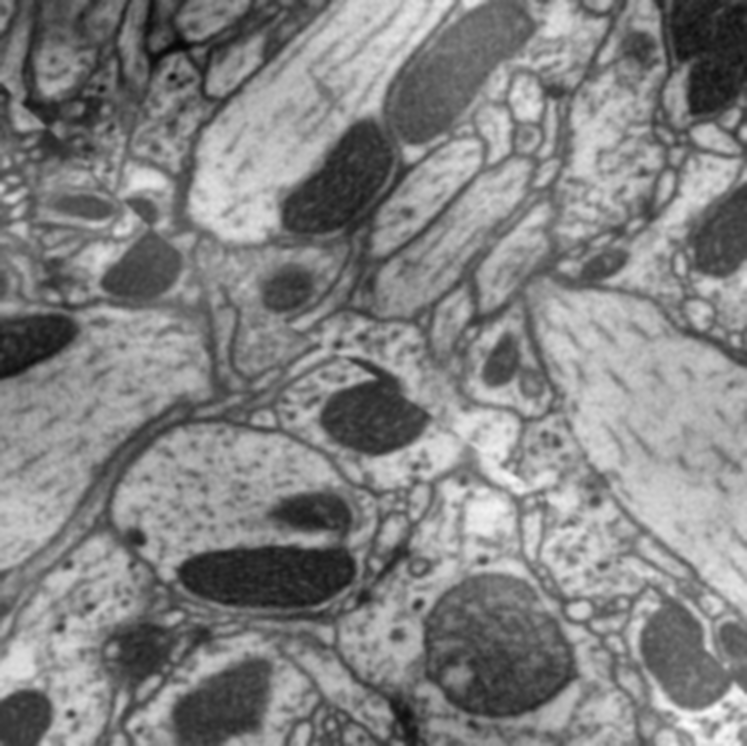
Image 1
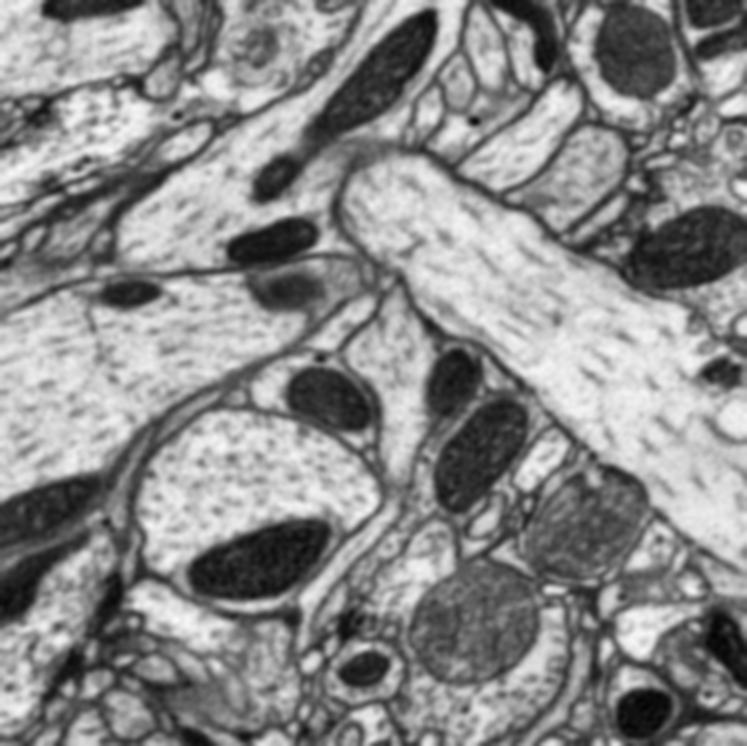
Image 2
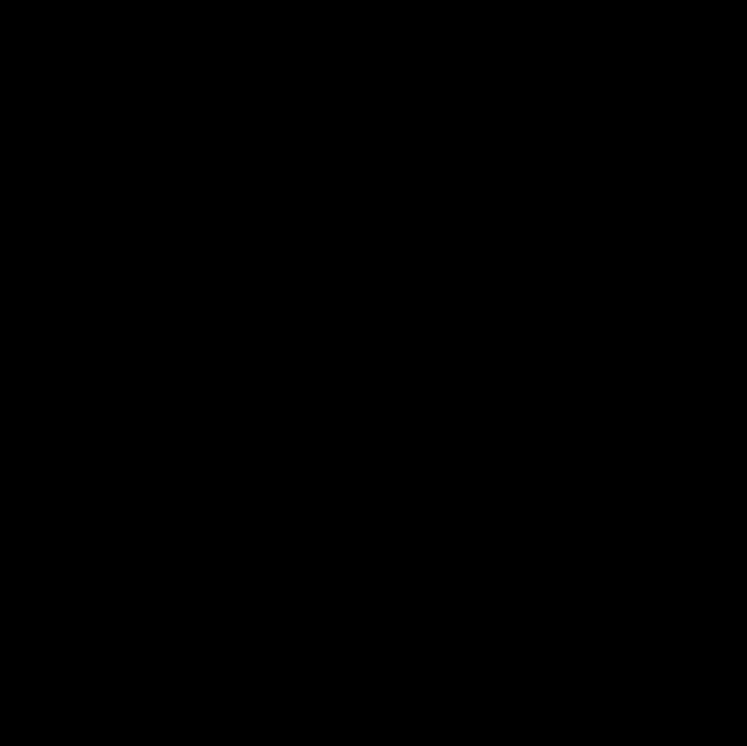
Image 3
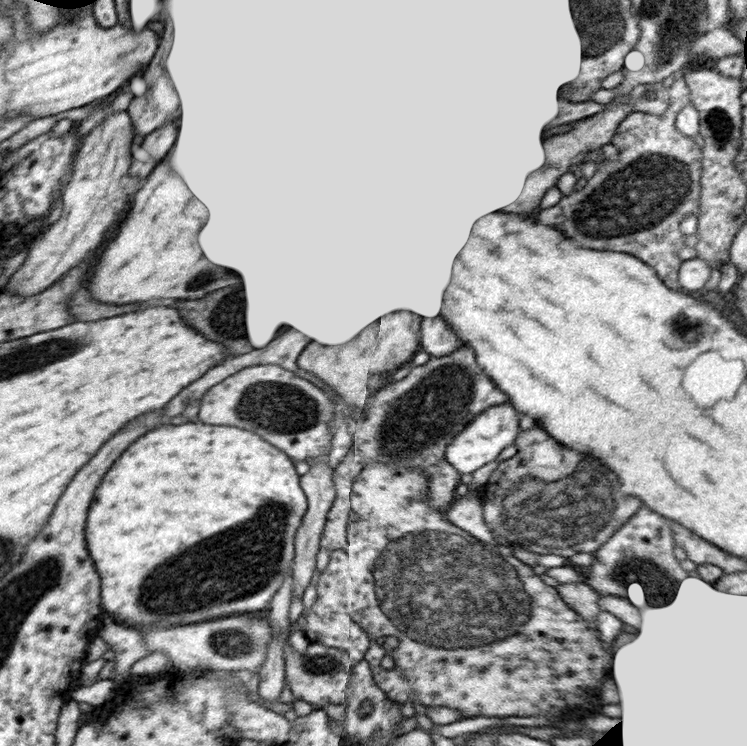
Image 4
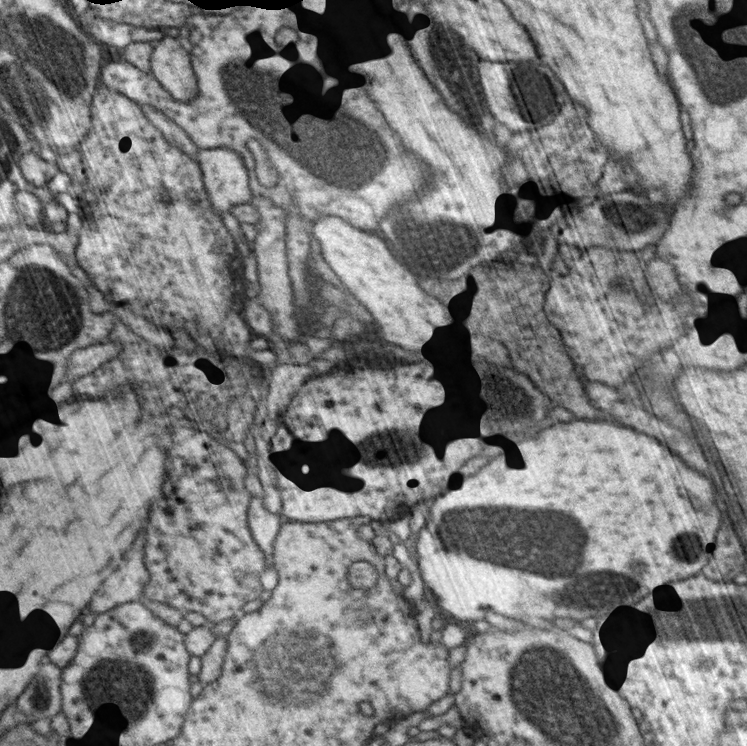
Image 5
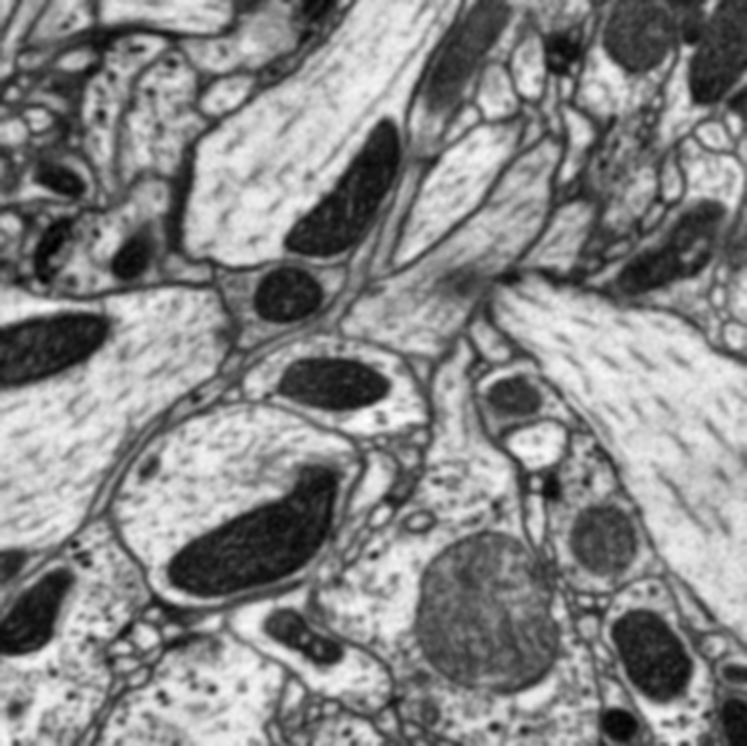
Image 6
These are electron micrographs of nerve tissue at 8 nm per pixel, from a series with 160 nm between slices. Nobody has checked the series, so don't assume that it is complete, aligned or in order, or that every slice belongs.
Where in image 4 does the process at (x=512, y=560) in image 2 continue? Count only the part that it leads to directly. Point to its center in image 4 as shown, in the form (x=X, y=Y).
(x=466, y=516)

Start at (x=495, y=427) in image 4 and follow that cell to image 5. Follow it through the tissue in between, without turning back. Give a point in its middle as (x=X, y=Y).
(x=373, y=442)

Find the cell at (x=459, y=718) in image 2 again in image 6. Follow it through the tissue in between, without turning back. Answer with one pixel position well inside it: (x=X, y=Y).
(x=472, y=617)

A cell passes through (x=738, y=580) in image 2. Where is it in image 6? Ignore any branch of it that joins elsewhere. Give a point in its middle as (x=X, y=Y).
(x=699, y=620)

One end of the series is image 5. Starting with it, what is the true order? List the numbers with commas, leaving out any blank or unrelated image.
5, 1, 6, 4, 2

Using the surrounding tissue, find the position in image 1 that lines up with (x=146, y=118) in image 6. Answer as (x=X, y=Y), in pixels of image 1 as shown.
(x=139, y=131)

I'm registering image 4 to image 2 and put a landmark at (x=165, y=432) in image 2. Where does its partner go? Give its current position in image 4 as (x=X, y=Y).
(x=119, y=461)

